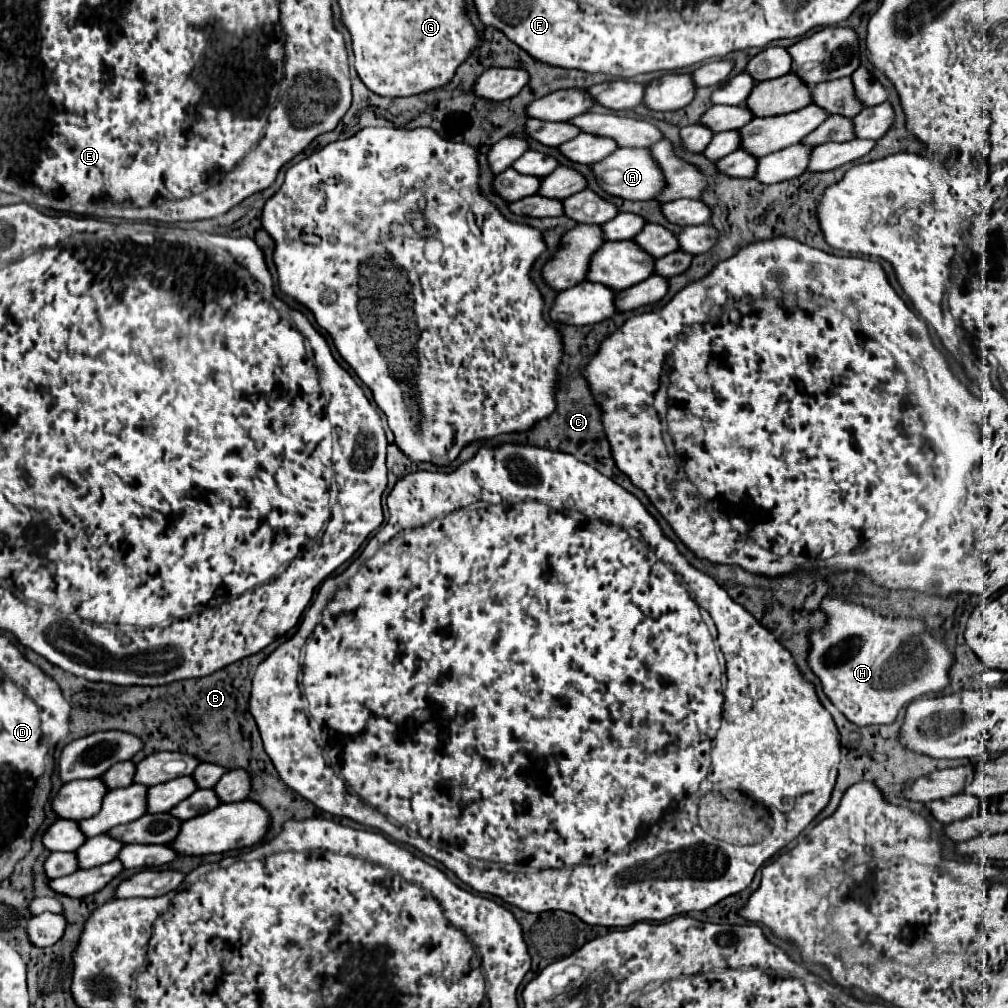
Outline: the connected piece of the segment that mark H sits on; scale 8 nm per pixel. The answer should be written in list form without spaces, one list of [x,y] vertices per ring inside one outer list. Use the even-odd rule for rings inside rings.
[[[843,591],[827,595],[821,601],[821,611],[825,611],[829,619],[825,627],[821,627],[821,631],[809,633],[811,649],[807,655],[807,663],[819,677],[823,691],[831,699],[831,703],[857,727],[895,723],[899,711],[911,701],[921,695],[941,693],[951,685],[949,671],[955,663],[955,655],[949,651],[945,639],[935,639],[925,623],[921,623],[921,619],[905,619],[903,615],[883,617],[871,607],[853,603],[851,595],[845,595]]]

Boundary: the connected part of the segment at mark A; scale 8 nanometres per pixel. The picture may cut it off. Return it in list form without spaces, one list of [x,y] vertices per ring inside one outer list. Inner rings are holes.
[[[617,149],[607,159],[593,165],[593,171],[597,179],[601,181],[601,187],[621,199],[633,199],[633,201],[647,201],[661,195],[665,189],[665,177],[661,167],[655,163],[649,149]]]

